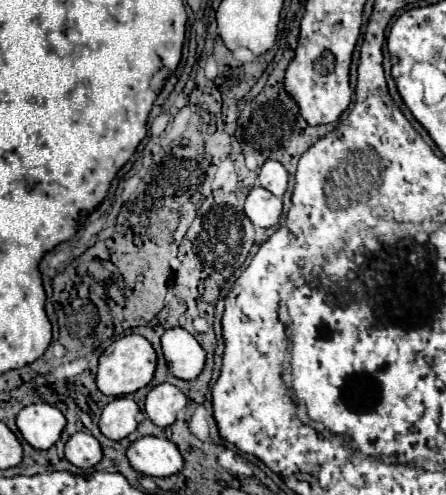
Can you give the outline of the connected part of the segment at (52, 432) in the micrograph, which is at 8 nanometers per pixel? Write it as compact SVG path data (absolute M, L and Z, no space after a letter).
M48 403L28 405L24 407L18 417L16 425L26 443L34 449L50 449L58 439L66 425L66 417Z

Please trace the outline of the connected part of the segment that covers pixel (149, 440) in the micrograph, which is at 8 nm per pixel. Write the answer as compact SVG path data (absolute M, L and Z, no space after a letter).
M140 437L130 443L126 449L126 457L134 471L152 477L168 477L182 469L184 461L178 447L160 437Z

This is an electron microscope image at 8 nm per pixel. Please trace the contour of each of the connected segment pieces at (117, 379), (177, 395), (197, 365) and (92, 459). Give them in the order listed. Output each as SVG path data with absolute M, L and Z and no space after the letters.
M126 335L112 341L112 345L100 355L96 385L104 395L110 395L110 397L130 395L152 381L154 369L156 369L156 353L152 345L142 335Z
M160 383L152 387L152 391L146 395L144 411L154 425L168 427L176 421L178 411L182 411L186 403L188 403L186 395L176 385Z
M172 327L162 335L162 351L168 363L168 371L184 381L196 379L204 369L206 351L200 343L182 327Z
M78 431L66 441L64 457L80 469L90 469L102 459L102 447L90 433Z

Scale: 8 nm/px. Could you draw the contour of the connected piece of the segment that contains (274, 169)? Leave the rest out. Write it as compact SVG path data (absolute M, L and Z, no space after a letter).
M266 161L260 167L258 173L258 183L268 189L270 193L282 197L286 191L286 183L288 183L288 173L284 169L284 165L280 165L280 161Z

